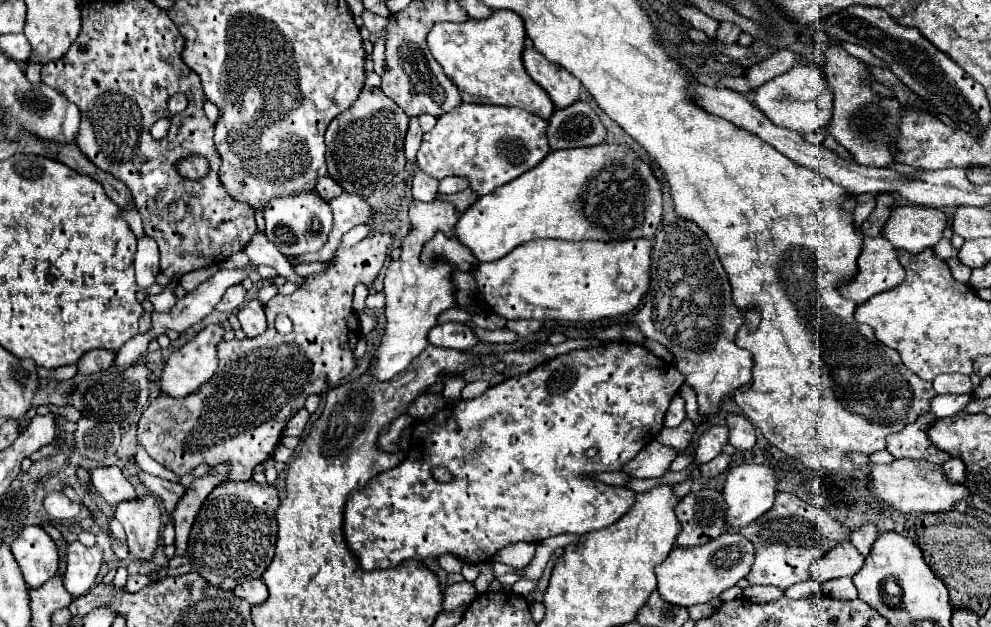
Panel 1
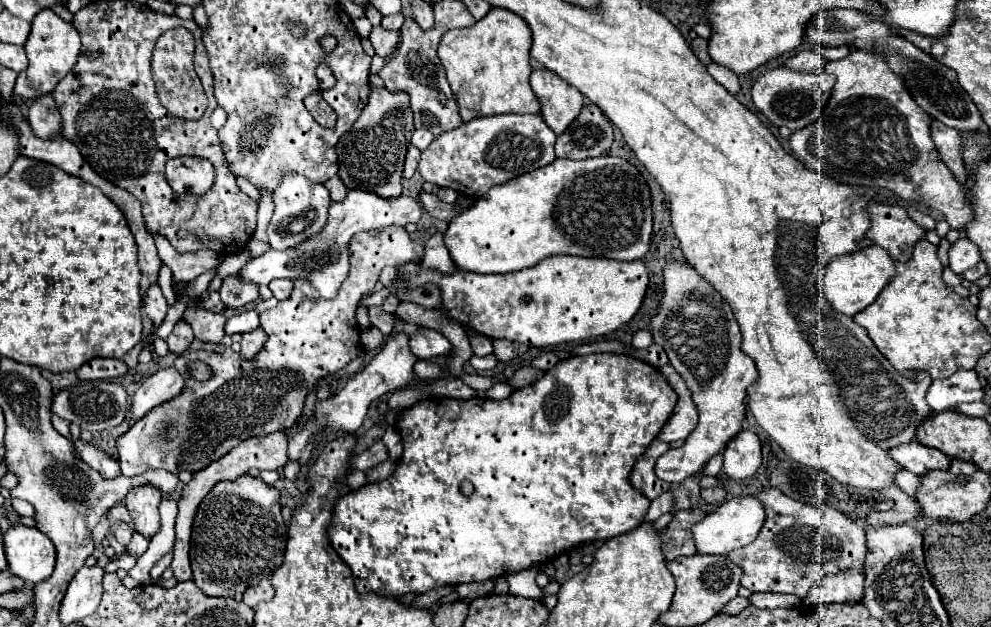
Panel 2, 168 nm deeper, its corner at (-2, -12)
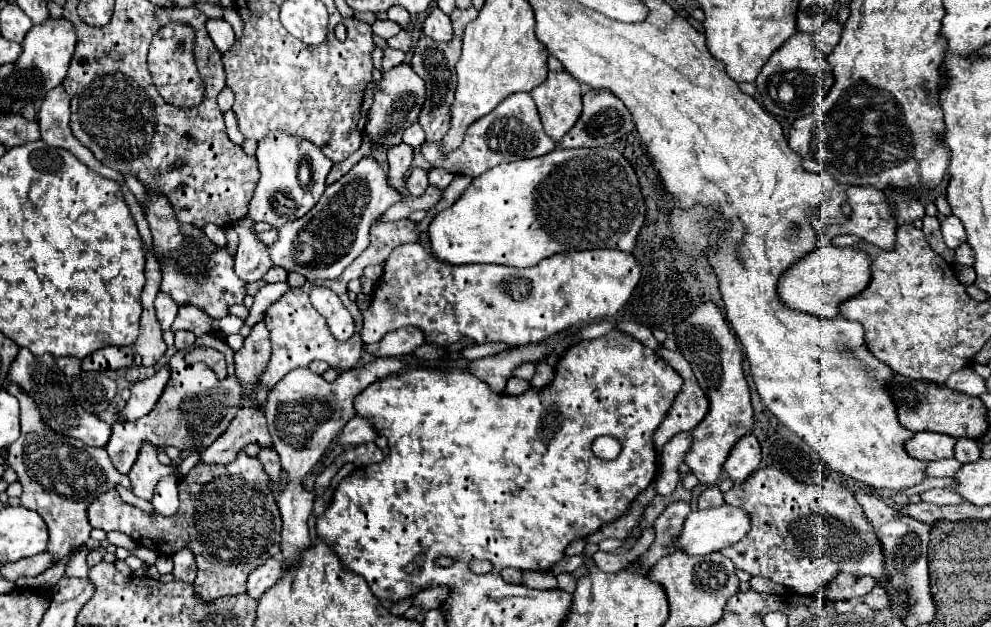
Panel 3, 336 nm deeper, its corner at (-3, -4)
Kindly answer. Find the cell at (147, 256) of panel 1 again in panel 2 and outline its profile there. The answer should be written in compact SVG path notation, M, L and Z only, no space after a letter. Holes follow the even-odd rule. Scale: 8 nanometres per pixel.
M153 283L143 299L143 309L147 313L147 317L153 321L155 327L159 327L167 315L167 299L163 297L163 291L159 287L159 283Z

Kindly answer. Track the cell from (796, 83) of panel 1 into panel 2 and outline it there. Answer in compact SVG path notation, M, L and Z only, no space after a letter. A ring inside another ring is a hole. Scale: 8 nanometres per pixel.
M769 69L763 75L757 77L751 97L755 107L775 125L775 127L787 127L791 131L799 131L813 121L819 119L823 107L827 105L833 89L833 77L827 77L827 73L795 73L789 69Z

